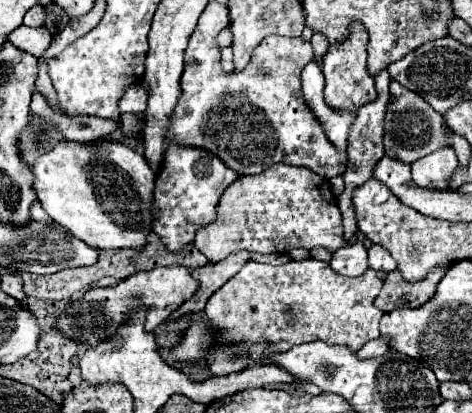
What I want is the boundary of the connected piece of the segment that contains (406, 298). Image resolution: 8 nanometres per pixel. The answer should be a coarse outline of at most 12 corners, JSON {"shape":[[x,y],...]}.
{"shape":[[399,271],[387,275],[375,307],[393,311],[421,307],[445,271],[407,283]]}

